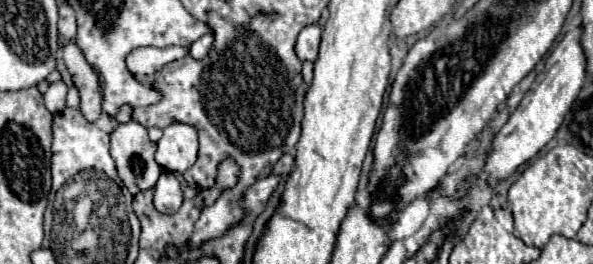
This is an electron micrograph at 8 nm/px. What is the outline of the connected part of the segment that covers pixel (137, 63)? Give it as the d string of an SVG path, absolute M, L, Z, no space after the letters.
M141 47L135 49L133 53L127 55L127 69L131 73L155 73L159 71L163 65L181 59L187 55L185 47L165 47L165 49L157 49L157 47Z

